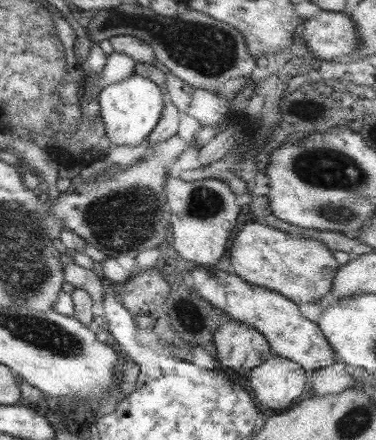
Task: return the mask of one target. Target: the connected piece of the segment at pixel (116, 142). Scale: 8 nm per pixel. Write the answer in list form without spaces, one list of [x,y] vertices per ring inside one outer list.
[[[137,74],[126,77],[123,81],[107,85],[97,94],[99,103],[99,117],[103,122],[105,135],[113,146],[128,145],[135,147],[146,139],[148,133],[155,127],[161,111],[162,103],[166,98],[161,87],[157,87],[152,81]]]

